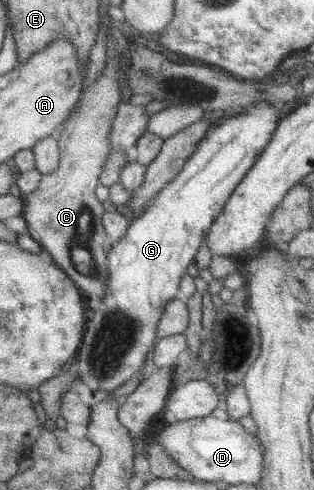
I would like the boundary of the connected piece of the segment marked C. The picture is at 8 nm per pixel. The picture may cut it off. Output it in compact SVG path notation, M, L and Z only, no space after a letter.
M109 35L107 38L107 65L105 65L102 75L99 75L96 81L84 90L76 113L63 123L63 127L58 133L58 147L61 153L59 166L53 172L42 176L37 189L24 197L22 215L26 220L28 233L40 244L44 255L65 271L81 291L85 291L89 297L97 295L100 298L105 295L105 291L108 291L110 273L110 269L107 267L108 253L111 251L114 241L111 241L101 223L105 209L103 203L97 199L95 189L100 185L99 175L105 167L105 161L107 161L109 153L113 153L112 145L110 145L110 132L118 111L118 104L122 103L120 73L118 73L121 57L113 45L115 42Z

